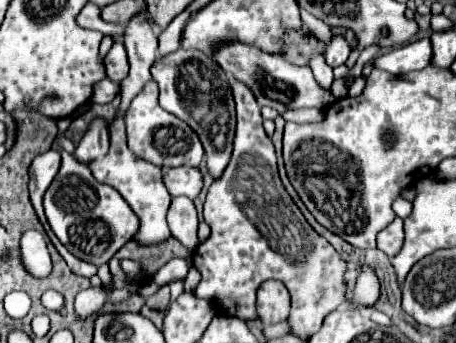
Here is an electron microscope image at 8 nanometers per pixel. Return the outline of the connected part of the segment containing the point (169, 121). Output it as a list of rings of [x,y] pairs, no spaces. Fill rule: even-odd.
[[[150,80],[144,90],[132,100],[130,110],[126,112],[126,126],[130,150],[148,162],[154,162],[156,166],[162,166],[164,170],[172,166],[198,166],[204,158],[204,148],[198,134],[186,122],[160,108],[158,86],[154,80]]]

